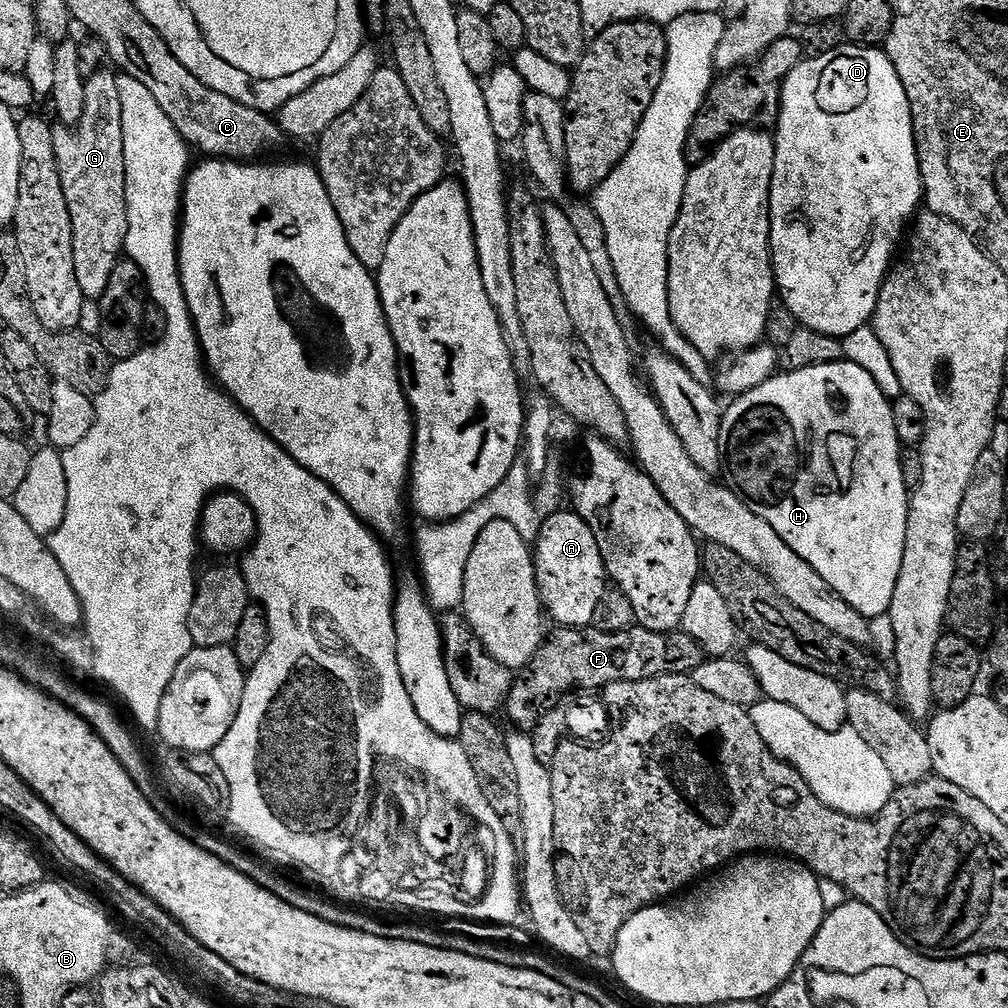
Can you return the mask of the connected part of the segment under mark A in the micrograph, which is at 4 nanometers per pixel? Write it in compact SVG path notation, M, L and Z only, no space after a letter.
M557 510L545 515L544 525L534 541L534 559L536 561L536 581L538 582L538 594L540 603L546 613L547 619L553 625L562 628L589 627L594 618L594 609L602 594L610 586L608 571L602 558L602 550L598 550L598 538L594 538L594 530L586 526L586 522L574 510Z

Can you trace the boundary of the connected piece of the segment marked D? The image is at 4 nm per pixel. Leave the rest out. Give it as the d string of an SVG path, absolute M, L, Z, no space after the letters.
M845 43L845 48L836 48L833 52L824 52L821 56L805 58L786 78L782 98L780 99L780 118L774 125L776 153L774 154L774 178L770 186L770 218L772 229L772 269L776 271L776 286L783 307L794 314L797 325L837 338L854 334L854 330L865 327L876 313L880 291L888 277L888 269L894 263L892 255L896 252L896 243L903 241L906 229L913 223L922 204L924 183L920 177L918 154L914 126L910 114L910 102L906 90L898 78L898 70L890 62L887 51L876 46L857 46Z

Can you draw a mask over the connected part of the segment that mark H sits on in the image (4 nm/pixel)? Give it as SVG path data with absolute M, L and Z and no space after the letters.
M846 359L835 360L831 364L810 365L806 369L796 371L785 371L783 374L777 374L770 377L762 386L754 390L744 392L735 397L732 404L723 409L722 412L722 430L720 431L720 445L722 446L723 467L728 468L730 487L737 496L754 510L758 518L770 522L774 530L778 533L778 538L798 554L818 574L822 574L826 586L834 590L858 614L873 618L888 615L890 606L894 602L894 586L898 586L898 574L902 570L902 554L906 550L906 526L908 525L908 502L910 499L910 489L903 482L903 466L901 464L902 445L898 438L898 430L894 430L894 414L892 413L892 401L878 390L878 382L862 370L862 366L854 366L854 362Z

